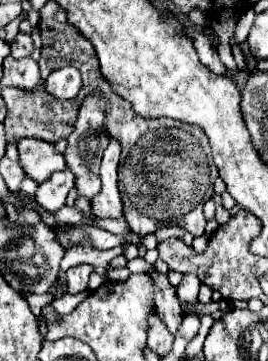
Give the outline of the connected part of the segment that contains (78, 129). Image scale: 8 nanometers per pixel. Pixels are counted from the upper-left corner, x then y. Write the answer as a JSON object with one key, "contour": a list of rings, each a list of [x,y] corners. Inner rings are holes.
{"contour":[[[90,94],[84,104],[82,110],[78,112],[78,120],[74,124],[74,132],[68,136],[68,148],[64,152],[66,156],[66,164],[70,168],[70,172],[76,178],[76,190],[80,196],[84,196],[86,200],[92,200],[98,192],[100,192],[100,178],[98,178],[98,166],[102,160],[102,152],[106,150],[110,136],[104,130],[104,98],[102,94]]]}

